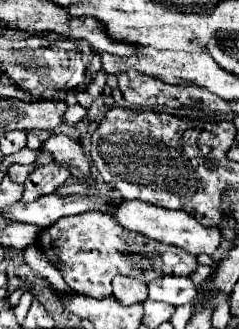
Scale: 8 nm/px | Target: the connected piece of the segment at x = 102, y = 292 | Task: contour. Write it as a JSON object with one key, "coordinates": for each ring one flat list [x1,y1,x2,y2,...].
{"coordinates":[[79,213,73,217,61,217,49,229,39,233,37,245,45,251,73,291,83,295,105,299,111,293,111,279,117,273,151,283,161,275,191,275,197,267,197,257,177,249,177,245,161,245,147,237,135,237,135,233,121,231,121,227,107,213]]}

